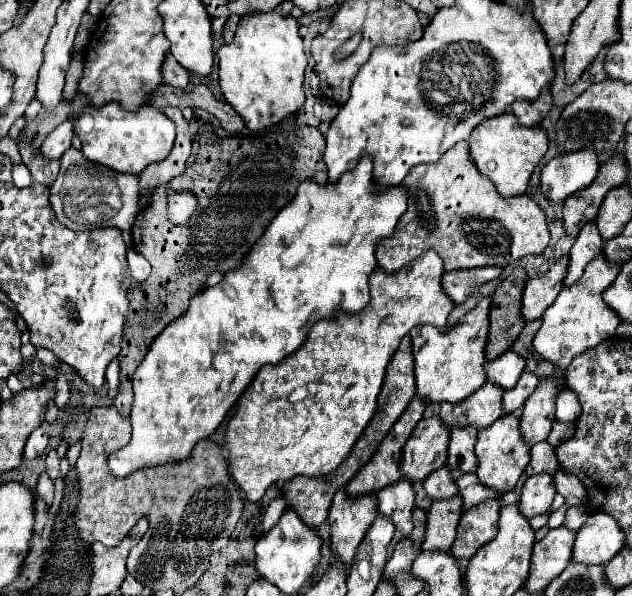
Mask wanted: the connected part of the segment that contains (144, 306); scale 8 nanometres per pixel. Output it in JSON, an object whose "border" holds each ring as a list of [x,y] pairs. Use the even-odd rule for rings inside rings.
{"border":[[[200,123],[198,143],[200,143],[200,149],[198,149],[196,161],[190,167],[186,167],[184,175],[170,179],[168,187],[160,185],[156,189],[152,203],[138,213],[134,227],[132,227],[132,239],[134,239],[136,251],[140,251],[150,261],[152,273],[148,281],[128,291],[132,313],[128,315],[126,327],[124,327],[124,339],[122,339],[122,351],[120,351],[120,385],[118,385],[118,395],[114,399],[114,405],[118,407],[122,415],[130,413],[130,407],[132,407],[132,383],[130,381],[132,381],[136,367],[144,359],[150,343],[154,341],[158,333],[162,333],[162,329],[170,321],[174,321],[188,309],[190,297],[194,297],[200,289],[204,289],[206,277],[214,271],[226,273],[230,269],[236,269],[246,257],[246,253],[250,251],[250,247],[256,243],[256,239],[264,233],[270,219],[294,197],[298,185],[304,179],[316,179],[318,183],[328,181],[326,163],[322,159],[326,141],[318,127],[300,127],[294,131],[282,131],[278,133],[278,143],[256,143],[252,137],[240,137],[240,135],[218,137],[214,133],[212,123]],[[168,189],[176,189],[176,191],[190,189],[198,197],[200,205],[186,227],[174,227],[172,223],[166,221],[166,191]]]}

